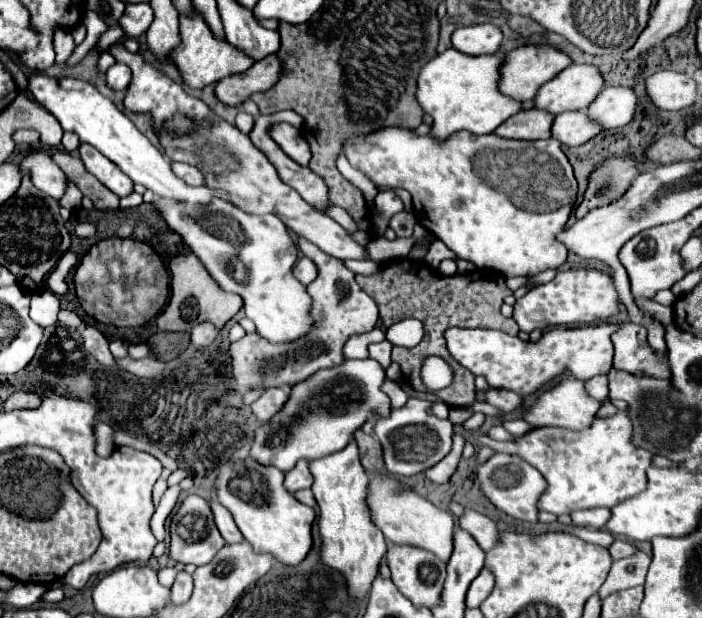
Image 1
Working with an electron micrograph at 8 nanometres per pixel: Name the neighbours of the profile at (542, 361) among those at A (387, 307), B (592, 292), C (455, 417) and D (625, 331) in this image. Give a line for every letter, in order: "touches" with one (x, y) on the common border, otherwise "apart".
A: touches (469, 328)
B: touches (576, 327)
C: apart
D: touches (613, 344)

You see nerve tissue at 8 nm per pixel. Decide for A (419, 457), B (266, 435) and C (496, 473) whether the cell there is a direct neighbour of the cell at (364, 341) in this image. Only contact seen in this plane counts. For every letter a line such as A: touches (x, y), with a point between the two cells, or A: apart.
A: apart
B: touches (355, 358)
C: apart

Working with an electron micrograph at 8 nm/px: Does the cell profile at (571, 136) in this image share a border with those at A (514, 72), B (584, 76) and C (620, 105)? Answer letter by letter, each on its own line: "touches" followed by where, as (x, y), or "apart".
A: apart
B: touches (569, 111)
C: touches (592, 121)

